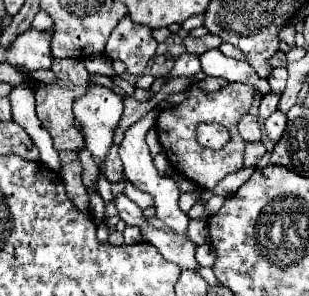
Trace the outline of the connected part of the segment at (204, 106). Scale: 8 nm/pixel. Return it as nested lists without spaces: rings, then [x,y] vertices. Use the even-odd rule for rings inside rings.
[[[230,83],[224,89],[216,91],[214,95],[204,95],[200,89],[190,89],[188,99],[180,105],[172,105],[160,111],[156,119],[156,131],[158,139],[162,143],[162,149],[174,167],[176,173],[196,183],[200,189],[214,189],[228,173],[234,173],[242,169],[242,157],[244,157],[244,141],[236,131],[238,121],[242,115],[248,113],[250,105],[254,101],[254,87],[242,85],[242,83]],[[198,123],[220,123],[230,131],[230,141],[222,149],[206,149],[196,141],[196,125]]]

